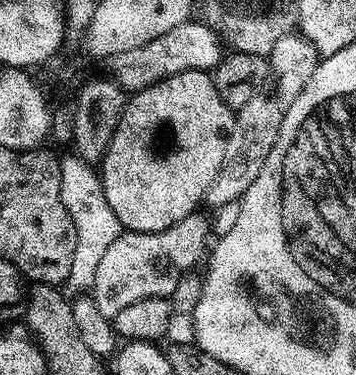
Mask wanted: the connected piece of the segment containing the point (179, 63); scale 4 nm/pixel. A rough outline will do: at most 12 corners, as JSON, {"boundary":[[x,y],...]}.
{"boundary":[[201,20],[128,48],[109,77],[137,92],[180,72],[213,71],[218,35]]}

